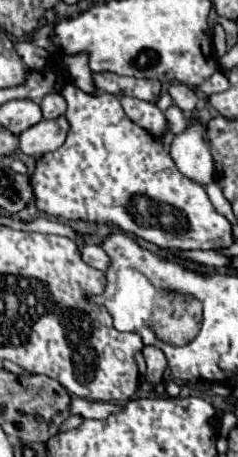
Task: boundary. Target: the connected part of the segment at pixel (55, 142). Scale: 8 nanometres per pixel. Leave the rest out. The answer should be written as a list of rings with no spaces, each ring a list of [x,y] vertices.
[[[59,116],[55,120],[41,120],[35,126],[27,128],[19,138],[19,150],[29,156],[41,156],[45,152],[57,150],[69,132],[69,124],[65,116]]]

